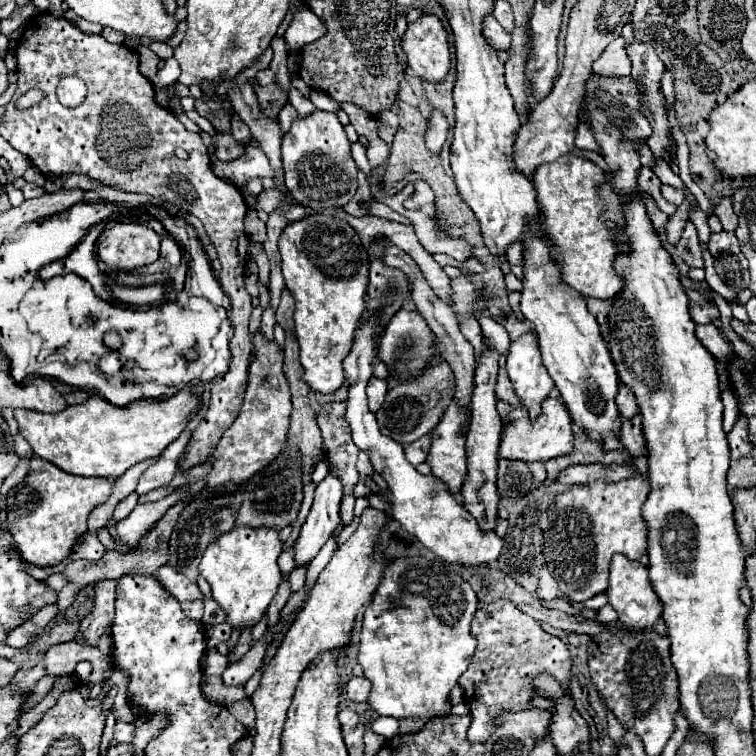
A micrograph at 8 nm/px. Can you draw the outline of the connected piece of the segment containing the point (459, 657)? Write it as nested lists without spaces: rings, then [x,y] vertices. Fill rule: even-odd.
[[[414,556],[390,562],[378,590],[372,596],[372,602],[366,606],[360,632],[358,662],[364,668],[364,676],[372,682],[372,690],[366,700],[368,706],[380,716],[394,716],[398,720],[430,720],[450,714],[450,690],[468,668],[476,650],[476,640],[470,636],[470,620],[476,612],[476,604],[478,598],[470,584],[466,584],[446,562],[438,558],[430,560],[424,556]]]

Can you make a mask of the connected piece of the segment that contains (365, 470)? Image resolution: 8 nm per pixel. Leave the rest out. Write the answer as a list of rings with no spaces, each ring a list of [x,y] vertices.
[[[360,451],[356,463],[356,467],[360,475],[364,475],[364,480],[366,477],[371,477],[374,473],[374,469],[371,465],[370,459],[366,456],[366,453]]]

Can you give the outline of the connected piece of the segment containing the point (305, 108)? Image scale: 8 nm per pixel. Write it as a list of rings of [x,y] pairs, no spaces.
[[[292,88],[292,90],[290,90],[288,100],[290,100],[290,104],[296,108],[298,118],[306,118],[306,116],[310,116],[310,114],[314,114],[314,112],[316,112],[316,106],[314,106],[308,98],[304,98],[296,88]]]

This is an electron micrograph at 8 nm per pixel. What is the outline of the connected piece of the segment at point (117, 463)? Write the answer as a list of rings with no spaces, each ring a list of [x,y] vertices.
[[[180,390],[166,400],[138,400],[128,406],[114,406],[100,396],[90,396],[86,402],[68,406],[58,414],[14,410],[14,418],[20,436],[32,446],[36,456],[56,464],[68,474],[118,478],[130,466],[160,456],[194,418],[198,406],[200,398],[196,394]]]

